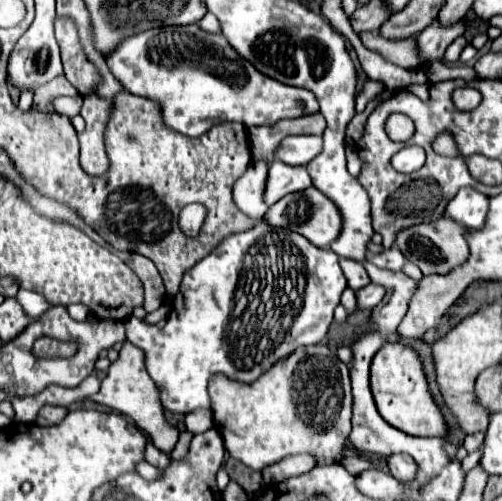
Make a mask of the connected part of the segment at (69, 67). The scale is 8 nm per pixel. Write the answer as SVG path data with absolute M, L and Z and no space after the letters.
M56 17L56 39L60 45L65 76L82 95L90 93L92 87L96 87L96 83L100 81L100 75L96 67L86 61L78 43L76 27L70 19Z

